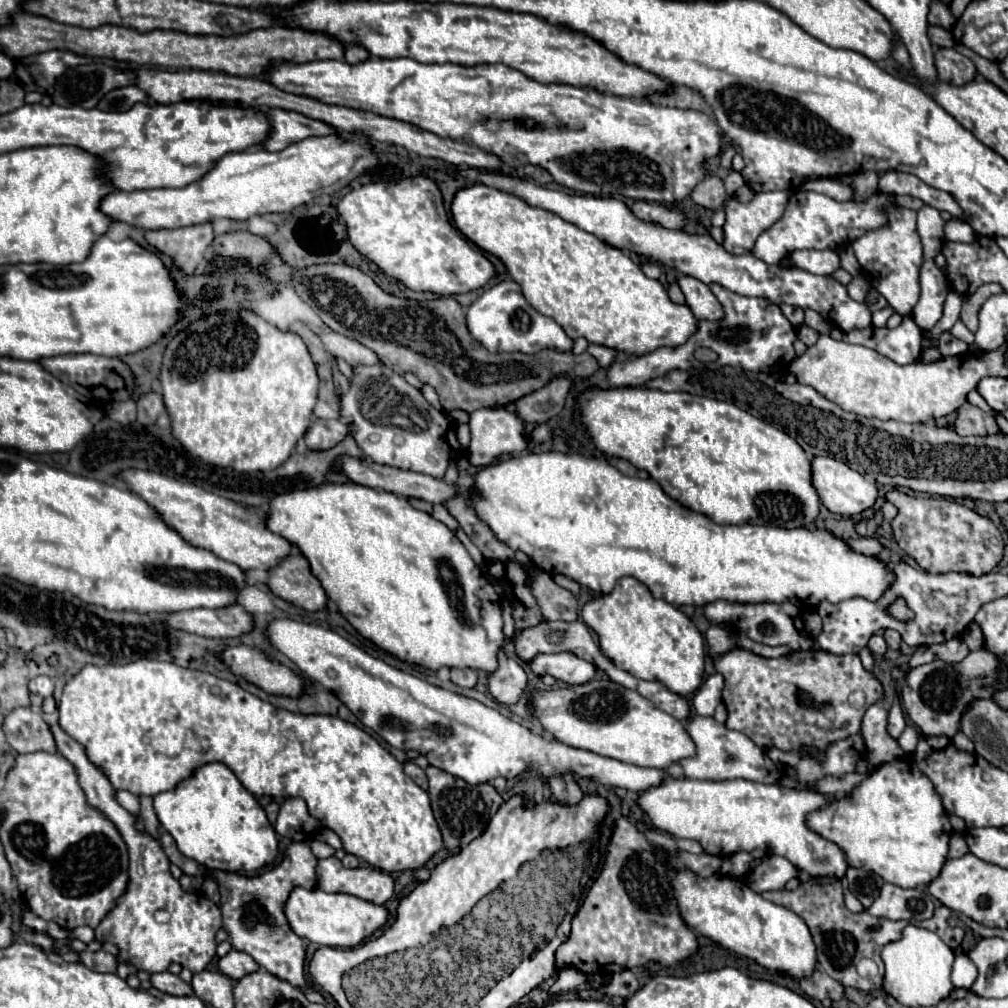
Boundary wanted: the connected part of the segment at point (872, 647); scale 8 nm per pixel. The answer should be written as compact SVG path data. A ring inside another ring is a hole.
M873 635L873 637L867 641L867 647L869 647L869 651L871 651L873 655L883 655L885 649L887 649L885 639L883 639L881 635Z

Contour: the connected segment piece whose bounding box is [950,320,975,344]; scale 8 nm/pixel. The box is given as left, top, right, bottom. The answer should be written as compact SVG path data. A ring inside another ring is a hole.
M958 320L956 324L952 327L950 332L953 334L953 336L963 340L964 342L971 344L973 343L975 336L973 333L971 333L967 327L964 325L964 323L961 320Z

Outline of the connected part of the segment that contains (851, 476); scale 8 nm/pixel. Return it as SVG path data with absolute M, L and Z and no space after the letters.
M813 457L811 459L811 483L821 499L821 503L839 515L845 517L853 517L869 507L873 507L875 499L877 499L877 487L873 483L869 483L861 473L853 471L849 465L845 465L843 461L837 461L833 457Z

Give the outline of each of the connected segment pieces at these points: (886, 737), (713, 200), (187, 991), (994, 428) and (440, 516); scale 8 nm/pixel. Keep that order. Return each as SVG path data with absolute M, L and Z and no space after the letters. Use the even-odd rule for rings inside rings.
M873 705L867 709L863 721L863 739L869 749L869 757L865 761L865 767L869 769L881 763L909 757L909 753L895 745L895 737L887 733L887 711L881 705Z
M705 177L705 181L701 181L693 193L691 193L691 199L705 207L705 209L721 209L727 201L727 191L723 187L723 181L719 177Z
M161 971L161 973L153 973L151 975L151 985L163 993L169 995L193 995L191 985L187 985L179 975L173 975L169 971Z
M965 401L965 405L961 405L957 409L957 419L955 419L953 429L959 435L995 435L995 433L1001 433L995 417L983 413L981 409L973 407L967 401Z
M433 505L433 517L435 517L437 521L443 521L451 531L455 531L455 529L459 527L457 521L455 521L455 517L447 511L445 505Z

